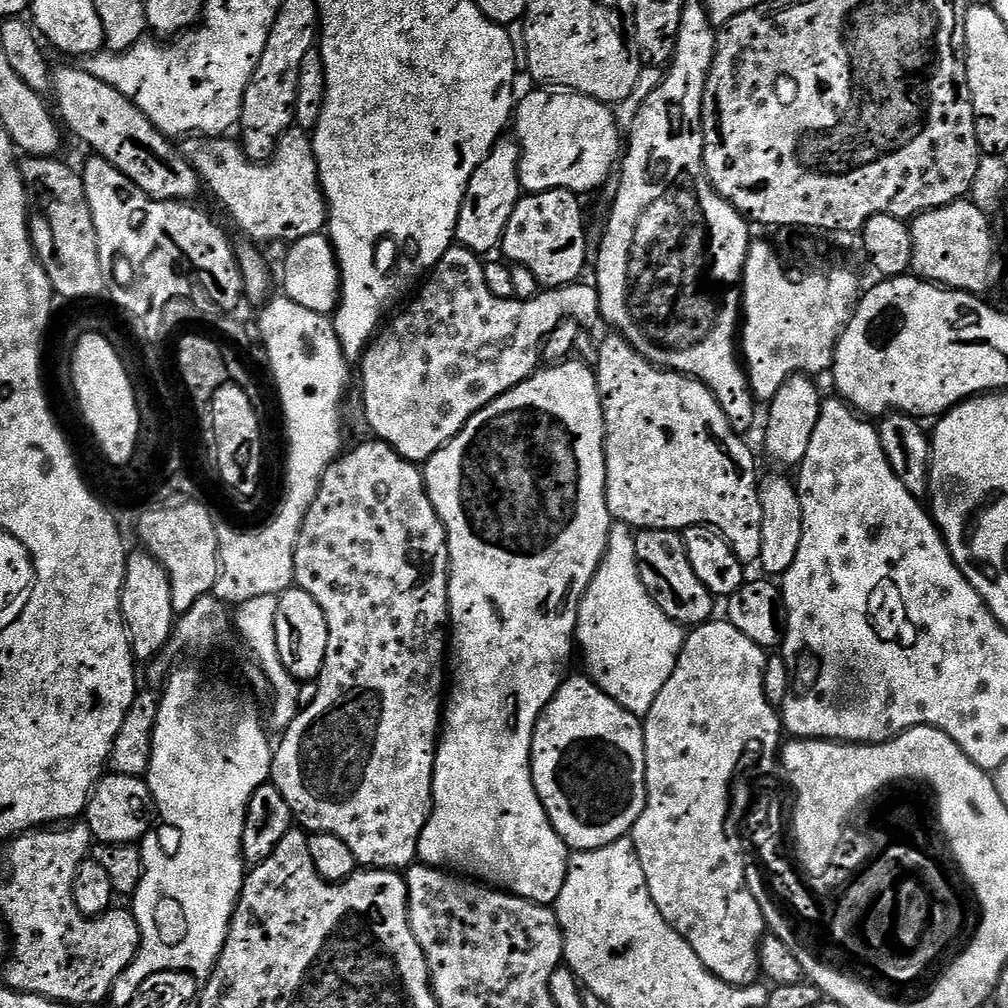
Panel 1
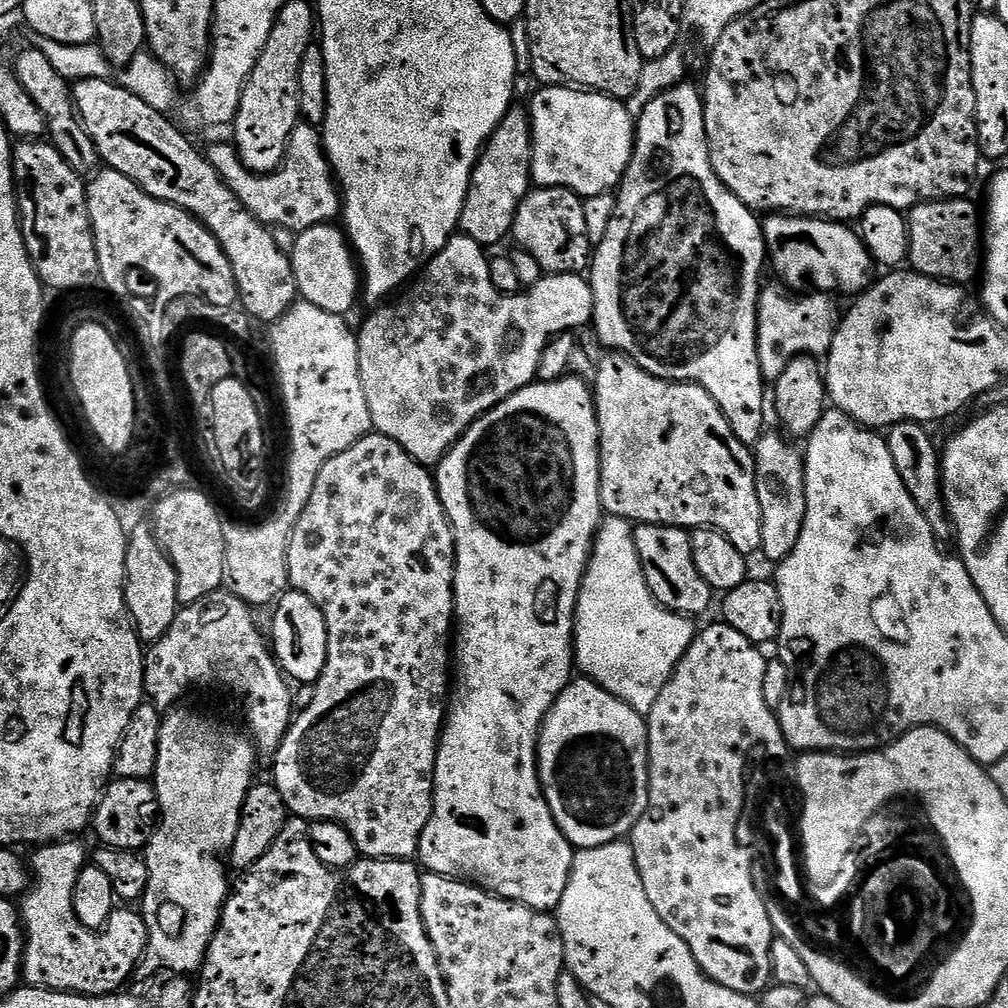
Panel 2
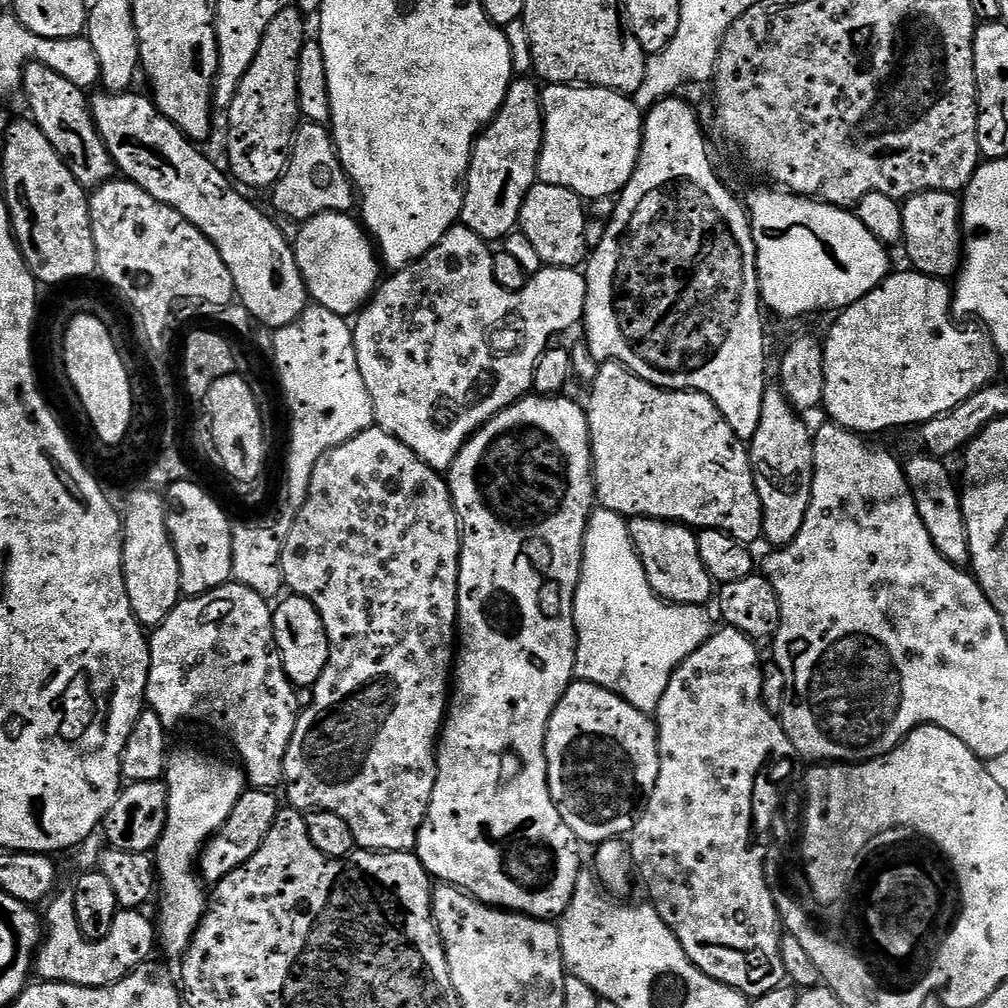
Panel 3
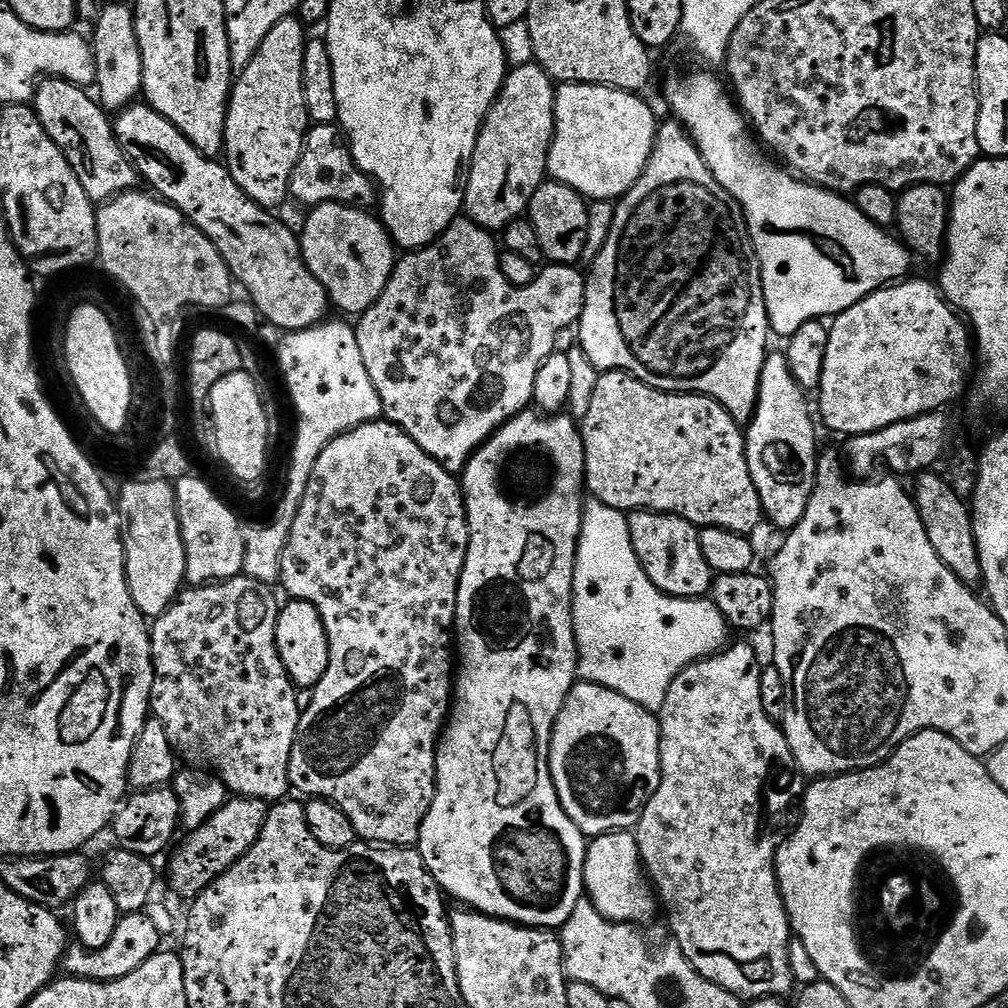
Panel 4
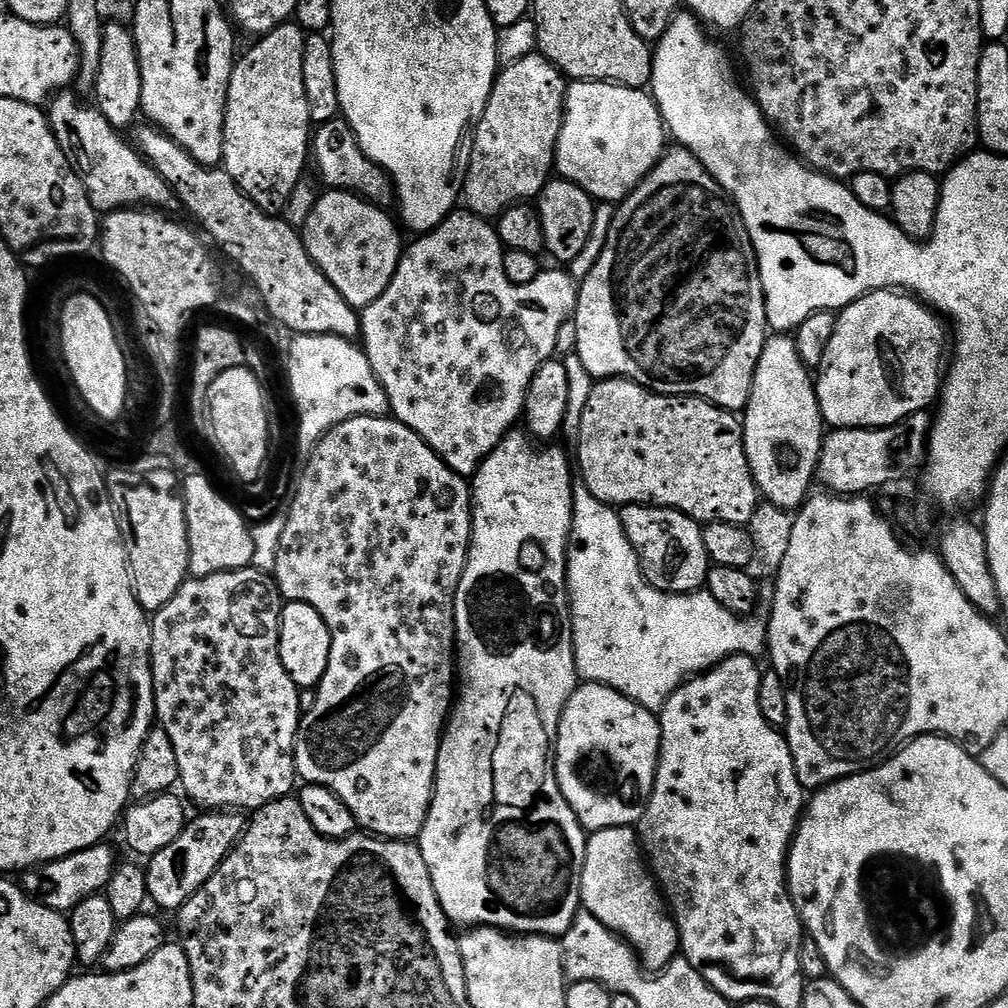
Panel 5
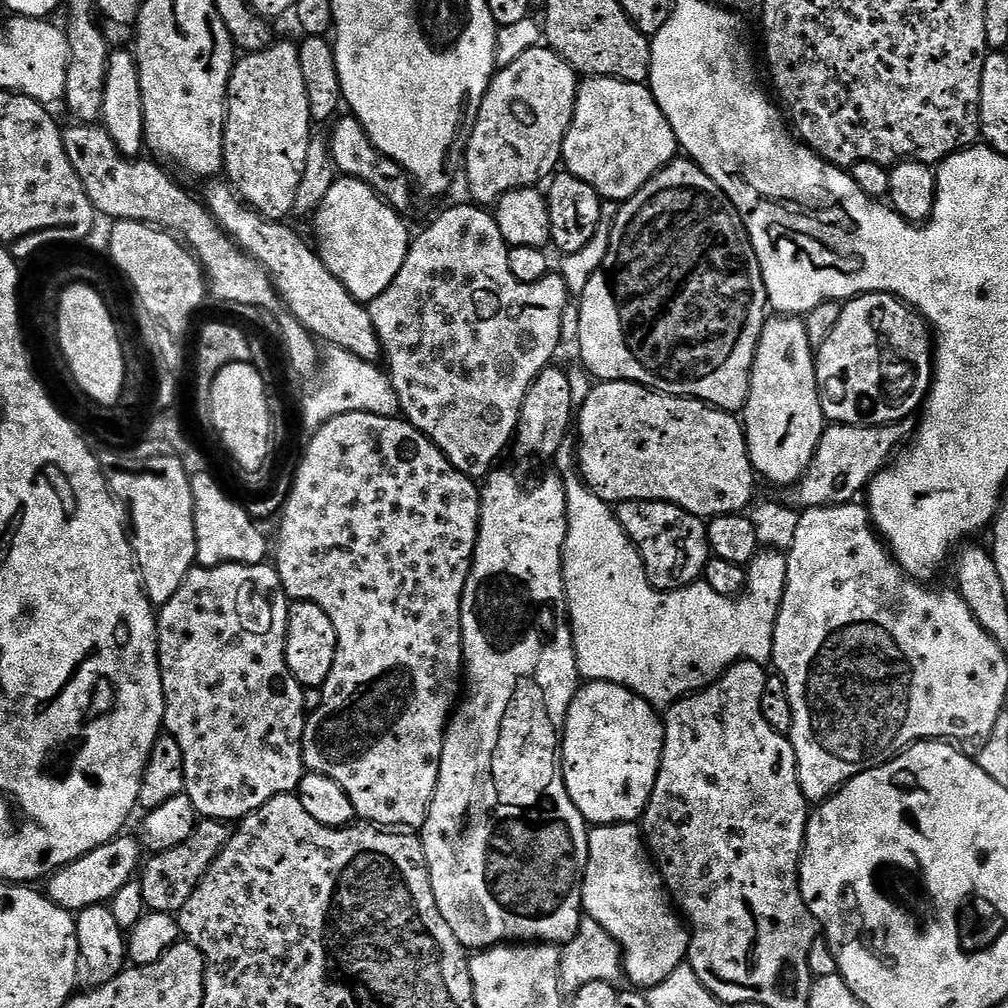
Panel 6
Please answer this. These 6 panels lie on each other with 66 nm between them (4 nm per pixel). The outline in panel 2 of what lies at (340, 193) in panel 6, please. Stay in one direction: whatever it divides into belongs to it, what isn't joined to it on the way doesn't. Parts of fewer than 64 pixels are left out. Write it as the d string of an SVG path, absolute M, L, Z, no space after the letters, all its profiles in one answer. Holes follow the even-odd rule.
M335 223L319 224L299 233L295 240L296 245L290 248L292 273L303 303L330 310L330 314L347 317L348 311L356 304L356 296L358 300L361 295L362 272L345 229Z

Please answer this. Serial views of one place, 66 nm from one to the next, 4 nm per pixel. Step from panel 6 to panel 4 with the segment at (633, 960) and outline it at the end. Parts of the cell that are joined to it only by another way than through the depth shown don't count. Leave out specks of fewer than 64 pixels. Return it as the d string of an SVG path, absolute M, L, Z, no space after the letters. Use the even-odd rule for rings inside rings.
M628 830L608 832L589 843L584 863L584 890L592 905L615 924L645 926L658 912L658 897L640 860L638 842Z

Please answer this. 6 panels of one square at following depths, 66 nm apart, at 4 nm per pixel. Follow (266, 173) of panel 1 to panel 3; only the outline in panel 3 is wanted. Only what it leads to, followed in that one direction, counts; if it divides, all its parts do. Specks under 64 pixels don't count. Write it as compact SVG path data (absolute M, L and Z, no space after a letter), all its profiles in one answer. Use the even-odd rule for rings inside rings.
M301 123L296 143L284 177L271 189L272 204L288 220L303 222L323 212L351 213L357 207L358 196L352 179L340 161L340 152L332 133L323 124Z

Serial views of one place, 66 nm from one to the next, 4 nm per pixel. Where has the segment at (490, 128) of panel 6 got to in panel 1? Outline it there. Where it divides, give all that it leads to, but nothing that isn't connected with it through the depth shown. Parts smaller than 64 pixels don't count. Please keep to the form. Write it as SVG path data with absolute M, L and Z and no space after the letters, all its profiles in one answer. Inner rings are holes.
M501 138L470 178L464 201L460 204L455 243L477 254L492 252L495 248L497 251L504 239L506 222L510 222L510 214L514 214L514 206L518 206L521 195L520 145L515 139Z

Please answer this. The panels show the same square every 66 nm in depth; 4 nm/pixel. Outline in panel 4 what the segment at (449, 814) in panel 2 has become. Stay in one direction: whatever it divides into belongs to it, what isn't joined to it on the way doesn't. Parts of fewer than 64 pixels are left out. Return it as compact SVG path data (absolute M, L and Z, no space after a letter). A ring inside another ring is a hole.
M525 410L518 413L512 420L507 420L501 428L491 436L486 443L479 448L473 456L468 459L468 465L464 467L462 473L462 487L464 489L464 505L468 515L468 553L464 569L460 575L460 585L458 586L458 602L456 603L456 626L454 629L454 644L458 649L458 667L454 672L454 695L448 713L448 719L445 723L443 733L440 737L440 743L436 749L436 793L434 802L426 814L426 818L420 827L420 839L418 841L418 851L426 862L432 877L440 884L440 891L452 896L456 900L461 900L461 905L467 906L471 911L481 912L484 916L493 916L495 920L508 920L511 924L523 924L525 928L543 928L545 930L559 930L564 927L564 923L574 914L578 902L585 895L584 890L584 863L588 853L589 841L586 839L584 831L562 810L562 802L556 793L556 787L550 774L548 765L548 747L552 741L552 727L556 724L558 714L570 694L570 690L578 683L578 657L576 654L576 631L572 621L572 587L574 586L574 570L576 569L576 547L580 541L580 527L584 517L584 502L586 499L586 481L584 479L584 443L580 437L580 429L577 421L571 420L568 414L541 414L536 410Z

